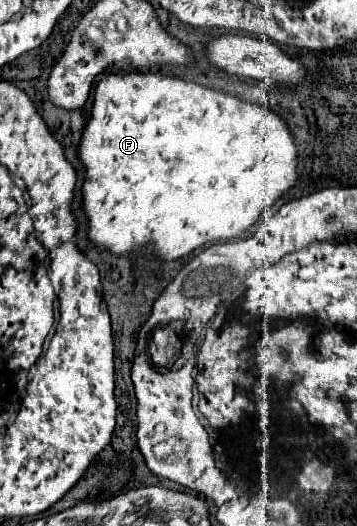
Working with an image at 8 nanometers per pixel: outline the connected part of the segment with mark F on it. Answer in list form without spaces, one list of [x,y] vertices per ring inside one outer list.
[[[131,73],[131,75],[105,75],[95,91],[93,115],[85,125],[83,139],[79,145],[79,157],[85,165],[85,183],[83,183],[83,207],[89,217],[89,233],[87,237],[97,243],[101,249],[111,249],[113,253],[133,253],[139,249],[151,249],[159,259],[179,259],[193,249],[223,239],[239,239],[249,227],[261,217],[263,210],[270,208],[275,199],[279,199],[287,189],[291,189],[297,175],[297,145],[293,141],[291,131],[279,115],[265,111],[261,105],[239,101],[237,97],[219,93],[215,89],[207,89],[197,83],[187,83],[177,77],[153,75],[153,73]]]

